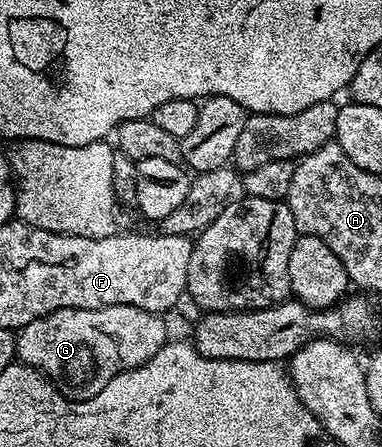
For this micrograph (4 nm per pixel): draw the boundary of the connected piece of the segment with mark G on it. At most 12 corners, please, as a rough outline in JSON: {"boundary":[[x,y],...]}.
{"boundary":[[134,305],[58,309],[16,359],[89,399],[169,342]]}

